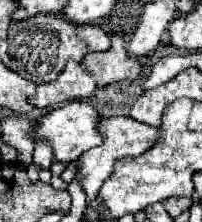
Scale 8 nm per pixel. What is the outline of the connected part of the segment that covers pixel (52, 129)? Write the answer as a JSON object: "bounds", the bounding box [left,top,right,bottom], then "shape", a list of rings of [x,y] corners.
{"bounds":[35,102,101,162],"shape":[[[69,102],[63,108],[55,108],[49,114],[39,118],[39,130],[35,134],[35,140],[49,140],[55,148],[55,160],[71,162],[81,156],[81,152],[87,152],[93,146],[101,144],[101,132],[97,128],[97,122],[101,122],[101,116],[97,114],[97,108],[89,102]]]}

